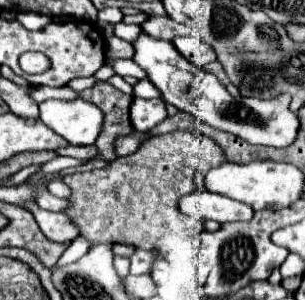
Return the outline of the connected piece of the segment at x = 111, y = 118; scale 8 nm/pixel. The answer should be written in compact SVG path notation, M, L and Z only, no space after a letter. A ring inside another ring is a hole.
M99 81L95 87L81 91L79 97L97 105L103 111L104 123L95 145L99 147L103 161L113 161L113 139L117 135L127 135L133 131L127 119L127 111L133 97L117 91L107 81Z

